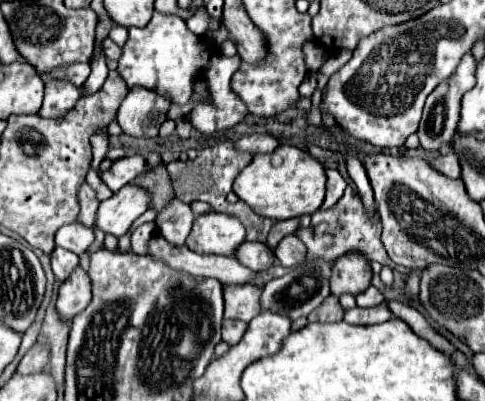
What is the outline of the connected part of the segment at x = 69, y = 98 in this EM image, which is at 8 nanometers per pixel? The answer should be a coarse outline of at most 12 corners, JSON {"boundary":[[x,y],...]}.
{"boundary":[[48,80],[40,116],[64,116],[80,98],[68,80]]}

